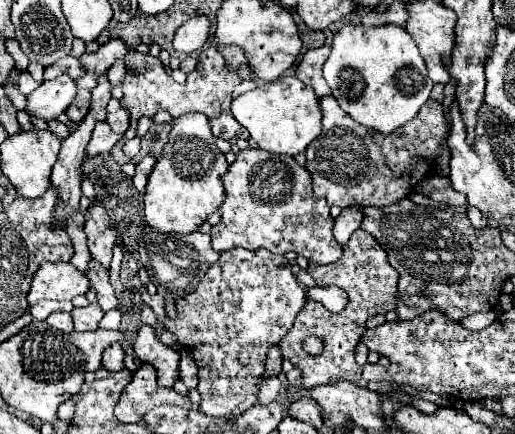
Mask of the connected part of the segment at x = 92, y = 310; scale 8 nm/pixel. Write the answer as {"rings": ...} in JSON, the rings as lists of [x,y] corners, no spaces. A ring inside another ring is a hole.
{"rings":[[[91,303],[91,305],[83,307],[83,309],[73,309],[71,315],[73,315],[75,331],[95,331],[99,327],[103,311],[101,311],[99,305]]]}

